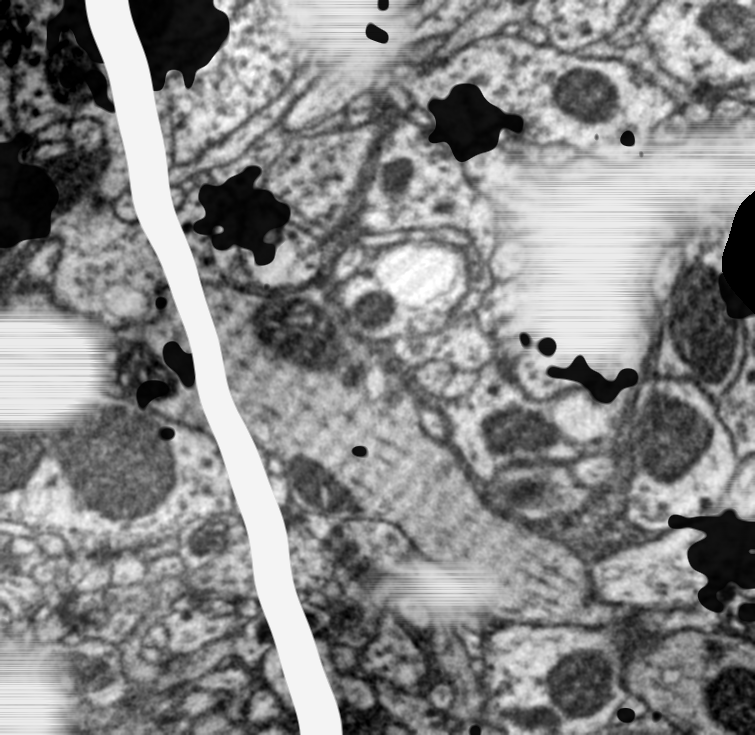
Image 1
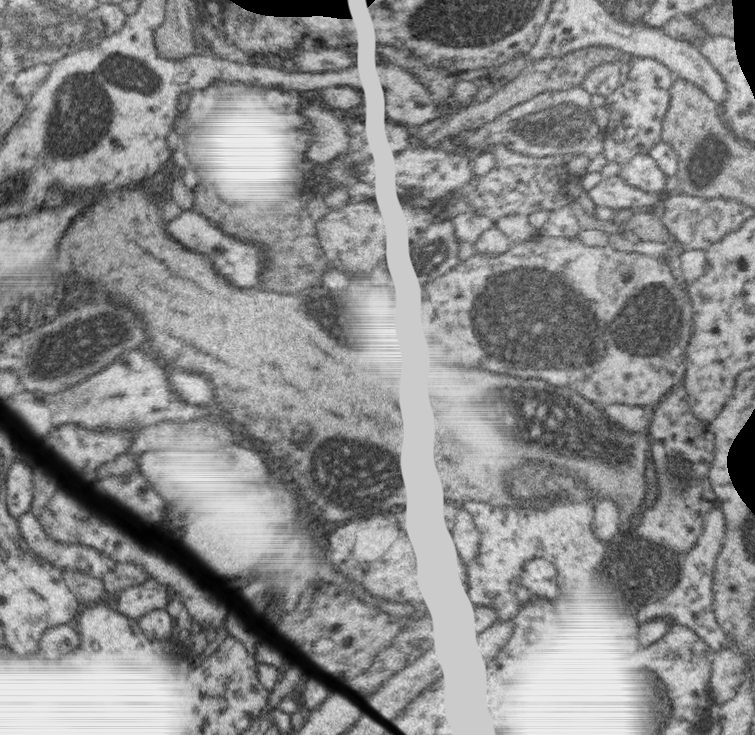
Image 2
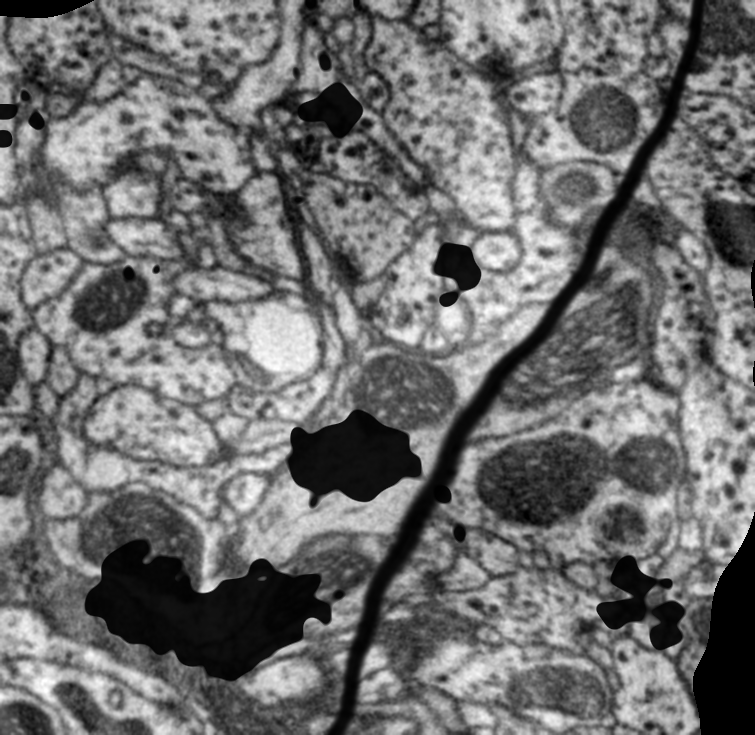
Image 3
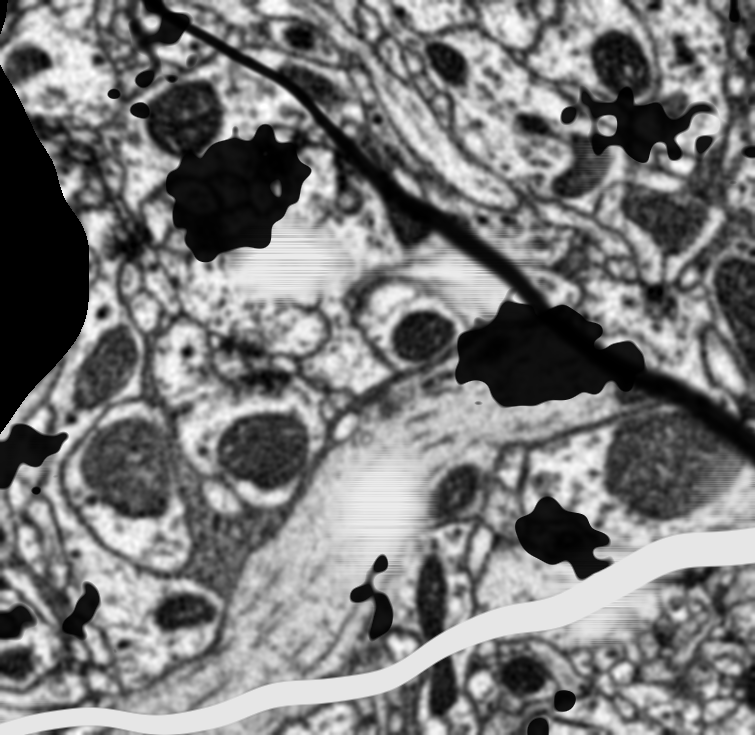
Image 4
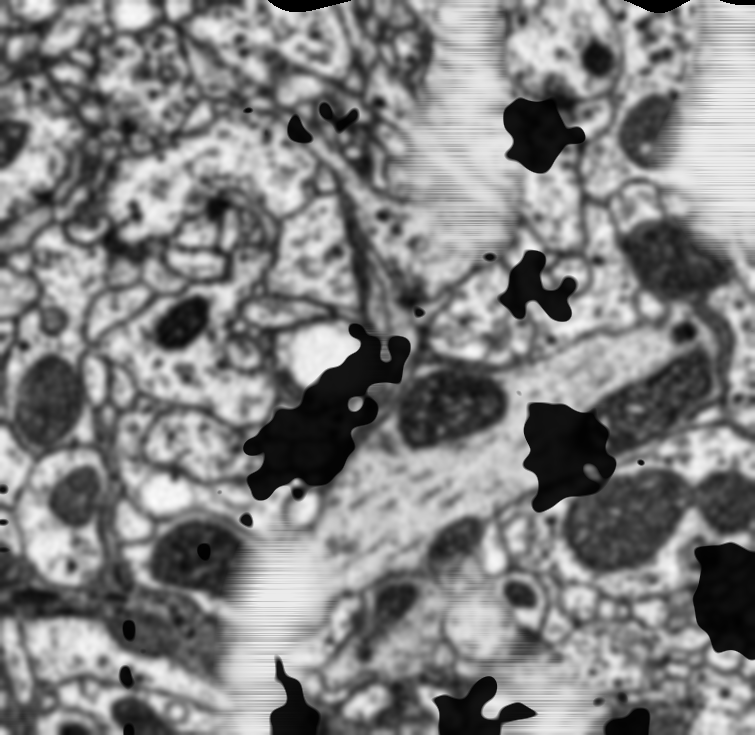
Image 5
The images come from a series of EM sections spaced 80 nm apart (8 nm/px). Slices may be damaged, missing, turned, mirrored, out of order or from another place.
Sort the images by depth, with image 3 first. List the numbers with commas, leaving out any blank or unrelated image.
3, 5, 2, 1, 4

